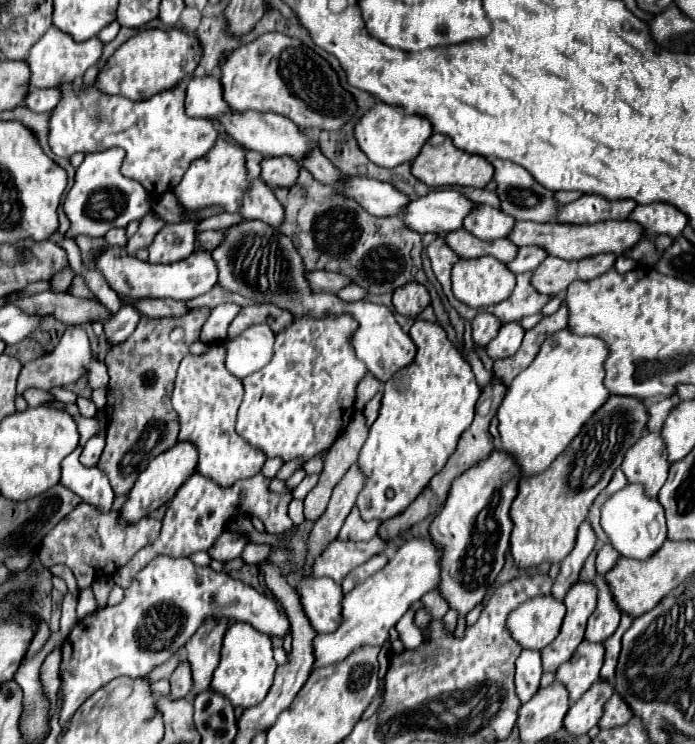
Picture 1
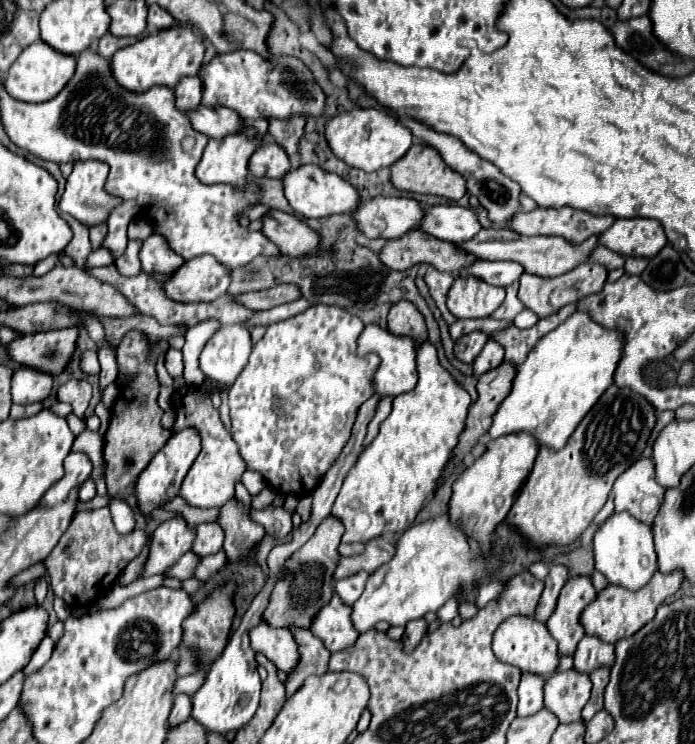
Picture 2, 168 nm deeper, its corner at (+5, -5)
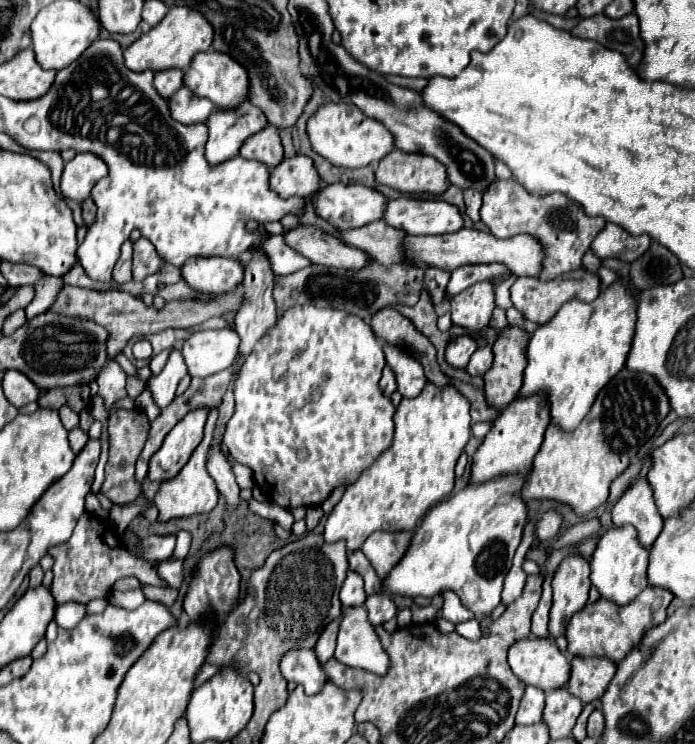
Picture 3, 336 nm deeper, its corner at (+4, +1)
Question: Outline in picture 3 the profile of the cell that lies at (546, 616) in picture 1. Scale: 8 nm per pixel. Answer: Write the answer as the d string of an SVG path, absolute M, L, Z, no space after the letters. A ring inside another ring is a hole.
M524 638L508 650L512 672L524 682L542 690L554 690L568 682L570 662L550 638Z

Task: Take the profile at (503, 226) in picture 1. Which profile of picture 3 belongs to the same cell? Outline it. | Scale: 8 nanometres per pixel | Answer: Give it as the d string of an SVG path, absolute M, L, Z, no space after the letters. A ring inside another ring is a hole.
M414 198L390 200L384 220L390 226L402 228L412 236L446 234L454 232L446 228L460 230L464 226L460 210L444 200L414 200Z

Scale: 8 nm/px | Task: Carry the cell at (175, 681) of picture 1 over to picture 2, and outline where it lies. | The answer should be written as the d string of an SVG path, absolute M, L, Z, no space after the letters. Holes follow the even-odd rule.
M177 694L169 716L169 728L177 728L179 724L183 724L189 718L189 712L191 712L191 698L185 694Z

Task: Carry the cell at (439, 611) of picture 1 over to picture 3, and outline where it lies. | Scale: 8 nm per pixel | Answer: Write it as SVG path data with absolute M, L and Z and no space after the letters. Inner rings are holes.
M446 592L444 594L444 604L442 604L442 616L454 624L464 622L468 618L474 618L474 614L470 614L470 610L466 610L462 606L462 602L458 602L458 596L454 592Z

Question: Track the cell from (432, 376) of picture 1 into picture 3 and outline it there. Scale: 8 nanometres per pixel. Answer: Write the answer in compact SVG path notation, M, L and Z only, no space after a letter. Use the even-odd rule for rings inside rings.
M426 382L424 390L416 398L404 398L394 414L394 440L386 452L382 452L372 466L368 466L354 486L348 486L342 500L334 506L332 514L326 520L324 540L336 542L346 540L348 552L358 550L362 542L376 530L398 532L398 530L414 530L418 520L442 498L452 492L454 486L454 466L458 456L462 454L466 442L470 438L470 406L468 398L456 388L448 386L446 390L438 390L432 382Z

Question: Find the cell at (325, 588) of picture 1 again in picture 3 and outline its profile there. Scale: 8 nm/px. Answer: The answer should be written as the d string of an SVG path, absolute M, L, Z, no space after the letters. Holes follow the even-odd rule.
M350 606L342 610L342 622L340 622L340 632L338 632L338 644L336 644L336 654L334 654L342 664L354 666L354 668L364 668L374 674L386 674L388 670L388 654L382 650L382 644L372 628L372 624L366 618L366 608L364 606Z

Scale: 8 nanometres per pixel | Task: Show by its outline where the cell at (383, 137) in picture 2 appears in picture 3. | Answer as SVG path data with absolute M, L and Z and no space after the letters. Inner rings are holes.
M334 102L322 104L316 110L316 114L308 120L308 134L310 134L310 142L312 142L314 152L318 152L326 160L330 160L334 166L342 166L342 168L362 168L368 164L376 164L386 154L390 154L394 150L394 134L388 134L388 130L378 120L364 118L360 114L360 110L350 104L334 104Z

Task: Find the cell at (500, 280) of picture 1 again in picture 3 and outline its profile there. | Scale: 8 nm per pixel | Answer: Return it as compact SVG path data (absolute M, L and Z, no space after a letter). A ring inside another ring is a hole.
M476 282L464 292L450 298L452 322L470 330L482 330L488 326L494 304L494 284Z

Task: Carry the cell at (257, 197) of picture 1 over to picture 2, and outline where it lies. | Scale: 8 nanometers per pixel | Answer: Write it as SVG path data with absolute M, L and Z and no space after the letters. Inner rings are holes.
M271 210L271 214L263 218L261 232L279 246L281 254L291 258L317 256L321 250L319 234L313 232L305 220L281 210Z

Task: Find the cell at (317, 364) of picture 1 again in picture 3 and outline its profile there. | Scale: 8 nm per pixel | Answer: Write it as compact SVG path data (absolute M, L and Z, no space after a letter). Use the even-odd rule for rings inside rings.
M310 304L292 306L260 338L260 342L254 346L254 350L248 354L246 362L242 364L242 368L238 372L238 378L234 382L234 398L236 398L234 414L232 414L232 418L226 424L226 434L224 434L222 444L228 448L228 452L232 454L232 458L236 462L252 468L258 488L274 504L280 504L282 508L318 506L332 494L332 490L338 484L342 484L342 482L344 484L352 484L358 478L358 474L364 468L368 468L374 462L374 458L380 452L384 452L390 446L390 442L392 442L392 434L394 434L394 422L392 422L394 404L390 402L390 398L382 396L382 390L378 386L378 380L382 376L382 368L384 366L386 366L386 360L384 360L382 344L380 344L378 336L374 334L374 330L370 328L370 324L366 324L362 318L358 318L354 314L346 314L346 310L326 310L326 308L316 308L316 306L310 306Z

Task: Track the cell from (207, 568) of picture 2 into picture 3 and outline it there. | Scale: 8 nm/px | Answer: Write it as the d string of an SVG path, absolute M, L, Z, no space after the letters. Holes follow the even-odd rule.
M166 560L158 564L158 574L170 588L180 588L184 582L184 560Z

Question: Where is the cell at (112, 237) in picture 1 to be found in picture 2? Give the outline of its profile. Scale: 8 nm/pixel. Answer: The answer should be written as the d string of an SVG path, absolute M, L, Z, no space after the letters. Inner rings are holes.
M105 222L89 228L89 238L91 238L93 248L99 248L101 246L101 240L105 240L105 232L107 232L107 224Z

